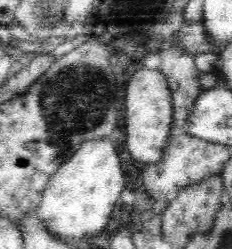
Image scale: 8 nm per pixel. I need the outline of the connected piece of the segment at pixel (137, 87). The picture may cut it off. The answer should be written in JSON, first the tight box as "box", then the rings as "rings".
{"box":[125,67,175,164],"rings":[[[143,67],[137,71],[127,84],[125,100],[127,114],[125,114],[125,128],[127,140],[125,150],[135,160],[148,164],[159,162],[163,158],[164,149],[168,147],[168,138],[175,122],[175,106],[172,105],[172,90],[168,81],[160,70],[148,70]]]}

